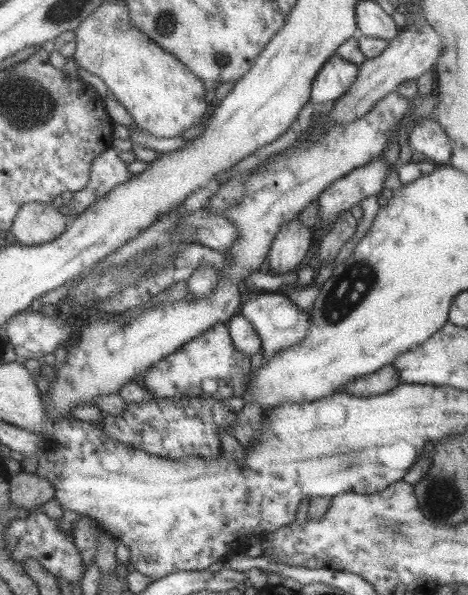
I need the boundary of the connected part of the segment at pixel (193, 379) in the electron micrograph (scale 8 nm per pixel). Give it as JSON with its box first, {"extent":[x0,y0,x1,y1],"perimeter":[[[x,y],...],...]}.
{"extent":[138,323,251,400],"perimeter":[[[216,323],[201,335],[182,345],[174,354],[144,371],[138,380],[157,398],[171,396],[214,397],[216,400],[245,398],[247,378],[251,375],[251,358],[240,352],[233,343],[228,323]]]}

